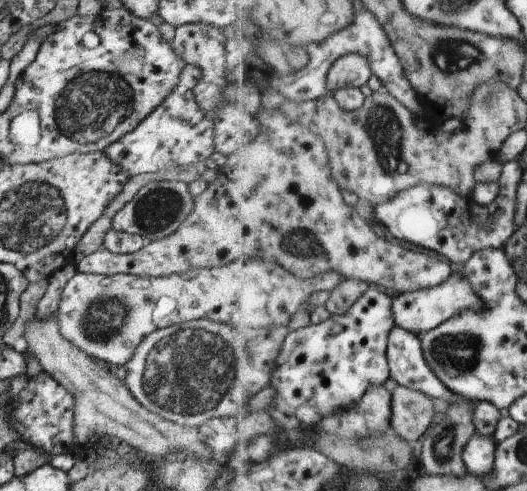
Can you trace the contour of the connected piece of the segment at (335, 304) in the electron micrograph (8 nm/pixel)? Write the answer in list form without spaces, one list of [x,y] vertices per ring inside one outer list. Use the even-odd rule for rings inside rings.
[[[356,278],[344,279],[338,285],[338,288],[336,286],[329,293],[324,308],[331,315],[342,315],[355,304],[356,300],[360,299],[360,296],[364,296],[364,292],[367,292],[370,286],[368,282],[357,280]]]

